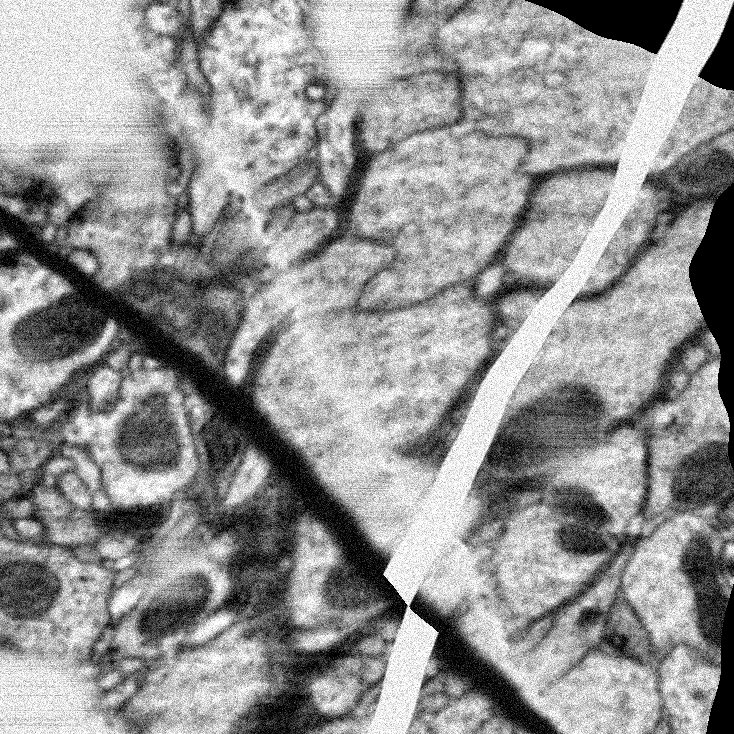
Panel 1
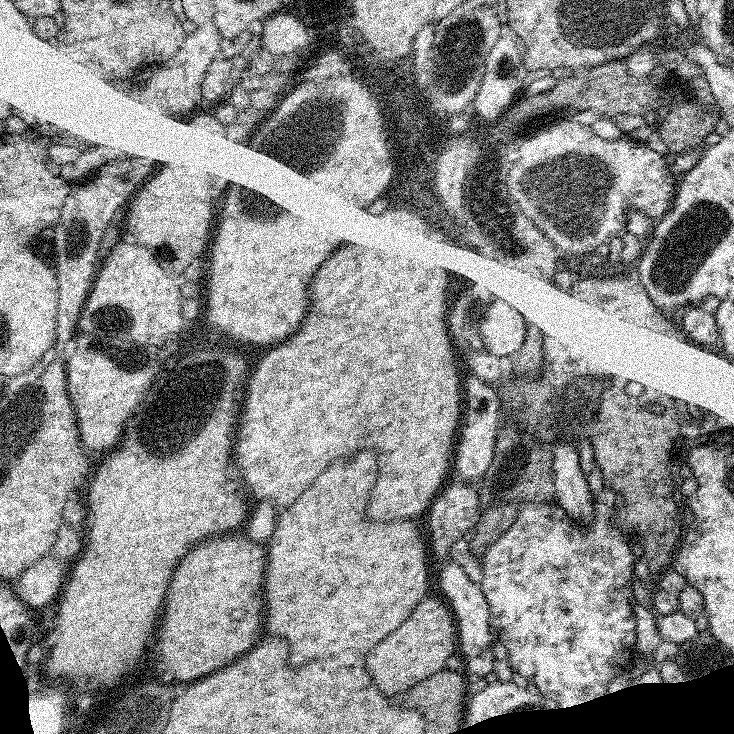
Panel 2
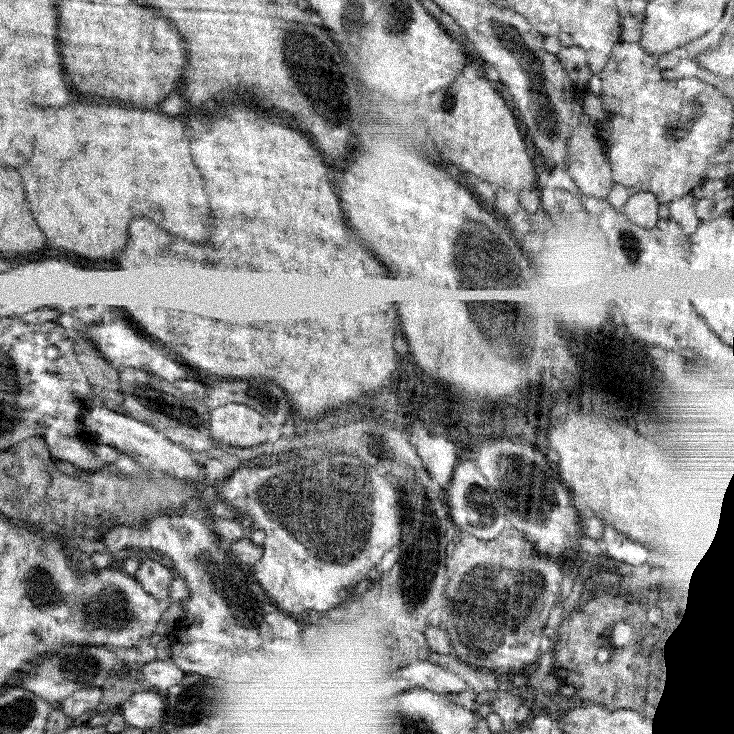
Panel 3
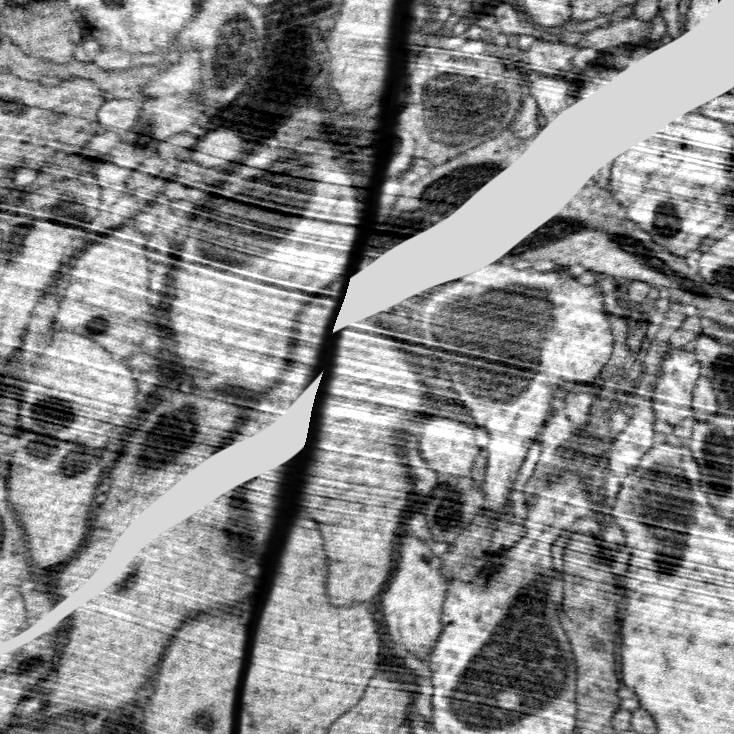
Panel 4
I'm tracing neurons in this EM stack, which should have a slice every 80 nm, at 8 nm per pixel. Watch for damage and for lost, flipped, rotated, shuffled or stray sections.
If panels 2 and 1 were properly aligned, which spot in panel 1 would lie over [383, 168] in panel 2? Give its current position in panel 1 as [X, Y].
[299, 525]

